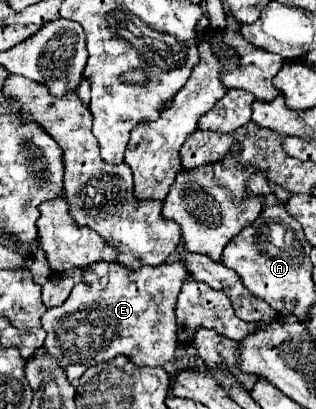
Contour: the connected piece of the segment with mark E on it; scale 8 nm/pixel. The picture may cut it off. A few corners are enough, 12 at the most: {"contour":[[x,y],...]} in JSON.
{"contour":[[182,261],[92,263],[42,317],[68,379],[174,359]]}

